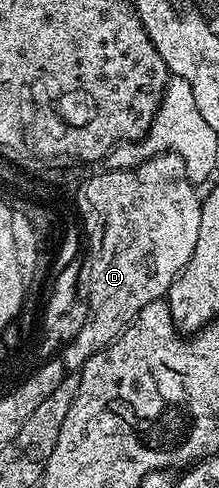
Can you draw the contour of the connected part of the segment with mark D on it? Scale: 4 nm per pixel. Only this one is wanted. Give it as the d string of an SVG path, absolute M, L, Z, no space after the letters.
M157 154L144 160L136 168L97 172L80 186L84 196L81 201L84 238L90 241L90 251L84 257L84 294L90 301L90 315L86 323L74 334L70 343L60 350L60 361L67 371L77 372L98 350L119 338L123 330L134 321L148 304L165 299L170 286L180 272L192 260L192 248L196 248L196 236L200 236L200 212L202 198L188 180L184 160L175 154Z

